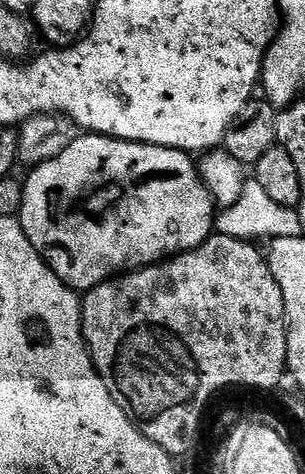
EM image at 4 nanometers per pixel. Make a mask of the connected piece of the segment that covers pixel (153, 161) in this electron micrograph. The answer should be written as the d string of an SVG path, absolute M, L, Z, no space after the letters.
M84 133L61 156L28 174L23 188L23 230L49 269L76 292L92 290L108 278L195 250L215 230L216 204L201 180L196 159L181 150Z

